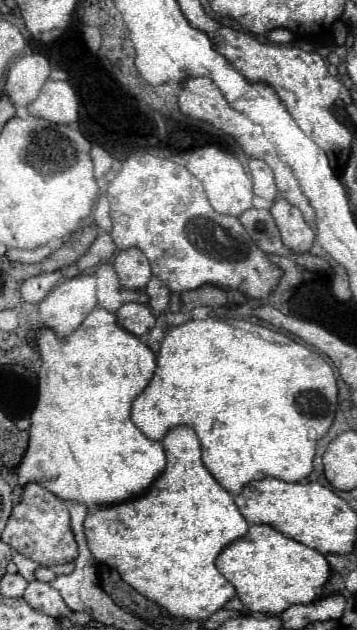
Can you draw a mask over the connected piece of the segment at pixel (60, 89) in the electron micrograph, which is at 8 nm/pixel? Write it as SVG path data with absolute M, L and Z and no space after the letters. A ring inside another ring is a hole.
M48 79L40 95L26 109L30 115L50 123L74 123L78 119L78 99L66 81Z

